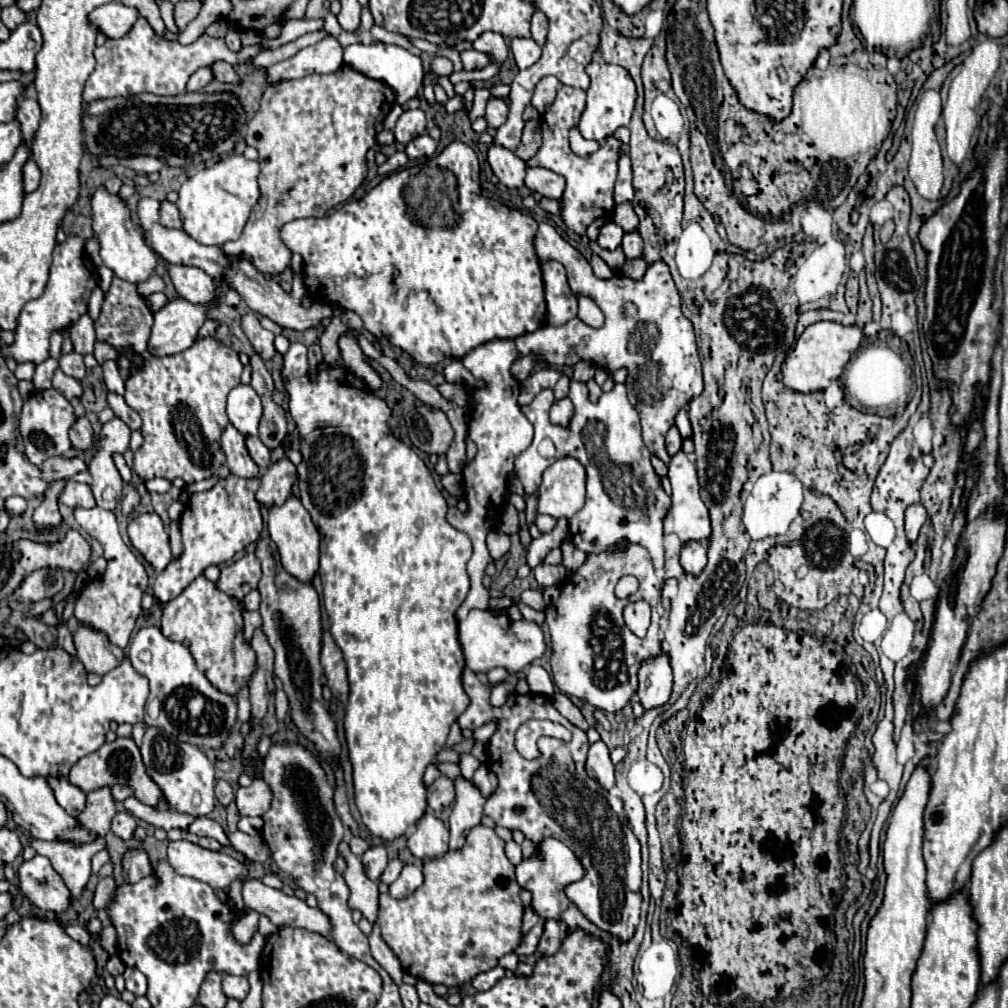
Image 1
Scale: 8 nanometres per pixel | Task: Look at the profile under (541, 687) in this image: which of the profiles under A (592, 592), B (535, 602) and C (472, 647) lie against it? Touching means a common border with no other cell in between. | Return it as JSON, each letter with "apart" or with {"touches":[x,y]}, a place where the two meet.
{"A":{"touches":[552,681]},"B":"apart","C":{"touches":[528,666]}}

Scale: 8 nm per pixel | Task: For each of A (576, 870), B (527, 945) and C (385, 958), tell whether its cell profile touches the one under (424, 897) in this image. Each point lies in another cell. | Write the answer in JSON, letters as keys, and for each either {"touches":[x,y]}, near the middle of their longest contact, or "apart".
{"A":{"touches":[516,878]},"B":{"touches":[518,944]},"C":{"touches":[389,947]}}

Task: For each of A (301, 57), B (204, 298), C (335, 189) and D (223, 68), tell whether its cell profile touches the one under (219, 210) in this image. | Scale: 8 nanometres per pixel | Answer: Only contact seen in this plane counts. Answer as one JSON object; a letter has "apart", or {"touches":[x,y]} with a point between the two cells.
{"A":"apart","B":"apart","C":{"touches":[252,208]},"D":"apart"}

